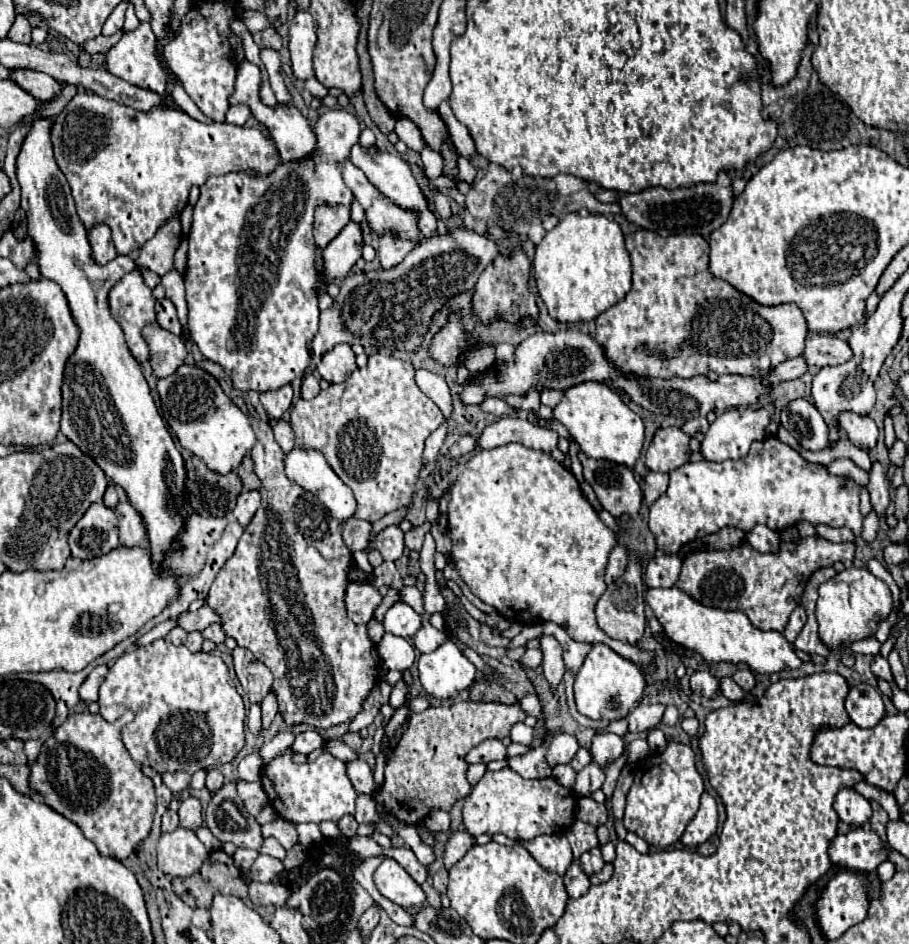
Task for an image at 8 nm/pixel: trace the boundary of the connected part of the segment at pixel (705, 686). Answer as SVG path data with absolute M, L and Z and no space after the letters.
M694 672L690 678L690 688L696 696L714 698L720 694L720 680L710 672Z

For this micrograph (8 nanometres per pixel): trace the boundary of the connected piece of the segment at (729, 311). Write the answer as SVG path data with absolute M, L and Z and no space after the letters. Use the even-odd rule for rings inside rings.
M638 230L626 236L626 250L632 260L632 288L624 300L616 302L596 318L594 336L606 350L606 356L614 362L614 366L618 366L618 370L648 378L692 378L696 374L706 376L708 372L716 372L718 376L766 376L780 362L802 354L808 328L800 308L796 304L762 306L726 280L712 276L708 270L708 242L700 234L664 238L650 230ZM702 316L704 326L716 324L720 336L714 336L712 340L722 342L698 342L702 332Z

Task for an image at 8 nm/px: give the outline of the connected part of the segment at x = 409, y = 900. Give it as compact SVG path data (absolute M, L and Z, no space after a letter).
M384 858L378 870L374 872L374 882L380 894L394 904L408 908L408 906L424 906L426 894L414 882L414 878L392 858Z

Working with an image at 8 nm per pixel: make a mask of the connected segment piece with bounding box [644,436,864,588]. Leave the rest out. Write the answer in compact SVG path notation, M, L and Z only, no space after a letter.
M768 436L764 440L754 442L748 456L740 460L726 460L726 462L688 462L686 466L680 466L678 470L670 472L670 484L668 490L650 506L650 530L656 536L658 550L666 554L654 556L646 570L644 570L644 582L648 588L672 588L682 570L682 558L676 554L684 544L714 534L724 526L734 526L744 532L750 532L758 522L770 526L772 530L780 530L784 526L796 524L798 520L808 520L812 524L826 524L832 528L850 528L856 536L862 530L864 516L858 508L858 494L860 486L842 476L830 476L824 466L810 464L800 458L796 450L782 444L776 436Z

